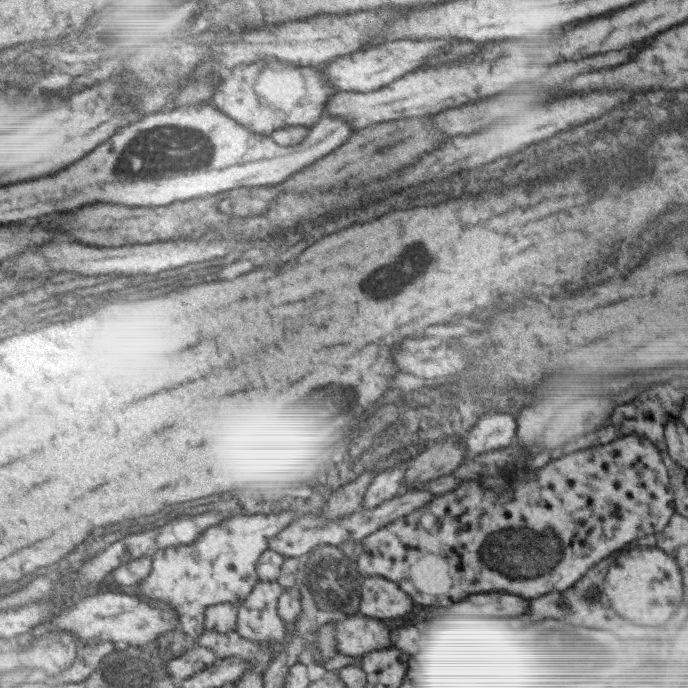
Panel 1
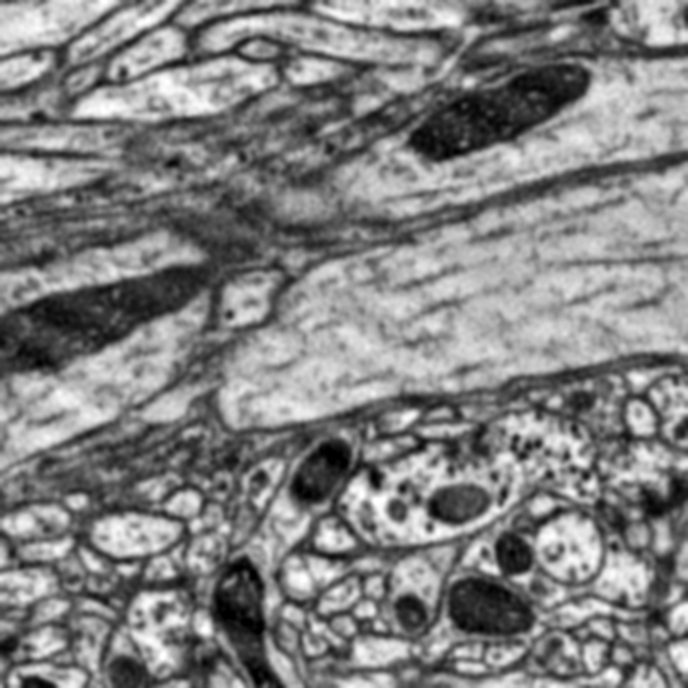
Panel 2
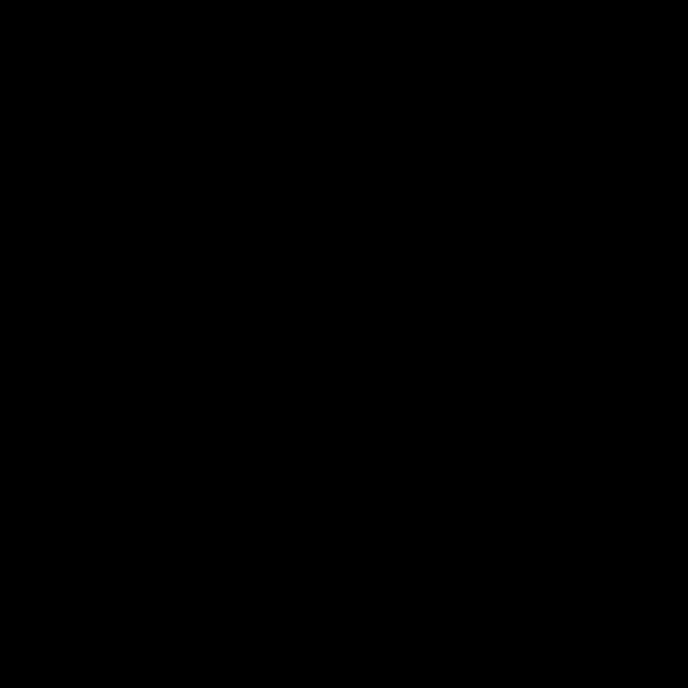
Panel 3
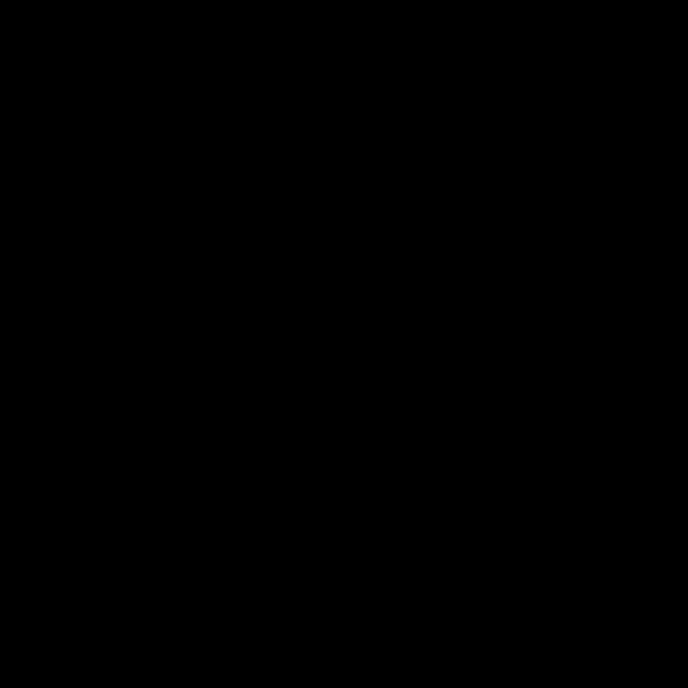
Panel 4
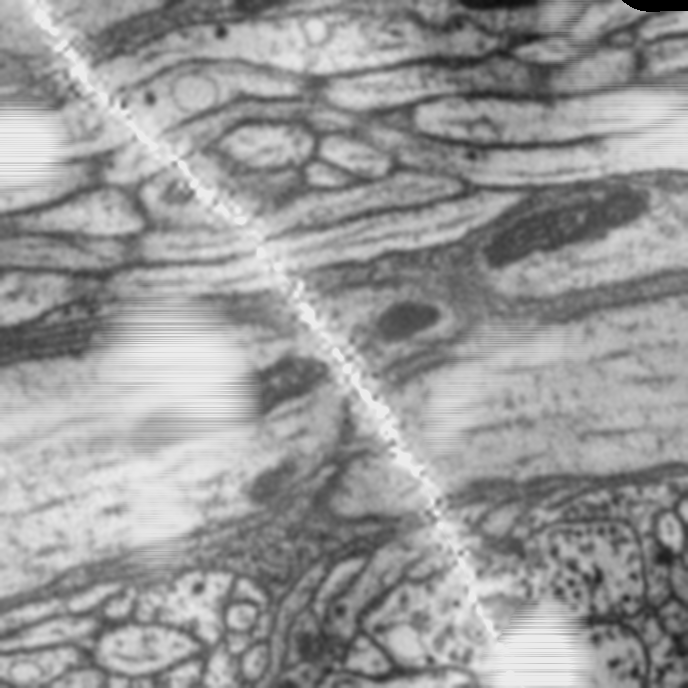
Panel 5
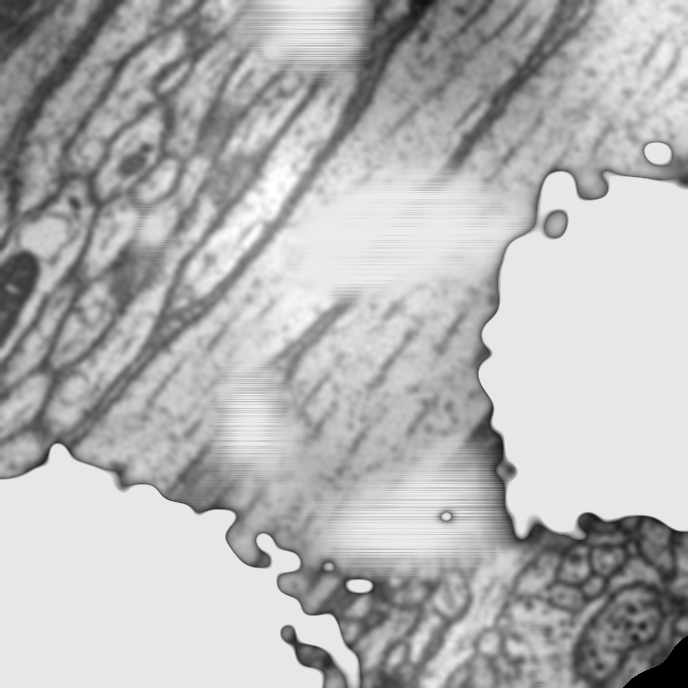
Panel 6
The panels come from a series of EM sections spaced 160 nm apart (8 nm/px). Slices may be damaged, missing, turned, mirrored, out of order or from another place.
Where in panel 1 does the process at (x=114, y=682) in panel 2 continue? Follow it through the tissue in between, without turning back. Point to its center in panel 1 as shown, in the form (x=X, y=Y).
(x=127, y=674)

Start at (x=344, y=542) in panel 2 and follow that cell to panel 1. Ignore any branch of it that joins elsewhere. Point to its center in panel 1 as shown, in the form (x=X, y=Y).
(x=380, y=598)

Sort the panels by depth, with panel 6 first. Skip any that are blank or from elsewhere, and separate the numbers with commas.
6, 2, 5, 1

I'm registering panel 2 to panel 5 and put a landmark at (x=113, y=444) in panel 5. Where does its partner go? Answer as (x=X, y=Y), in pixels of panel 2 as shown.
(x=57, y=334)

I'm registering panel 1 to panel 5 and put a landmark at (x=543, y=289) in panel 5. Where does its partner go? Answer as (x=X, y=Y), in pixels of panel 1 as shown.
(x=536, y=221)

